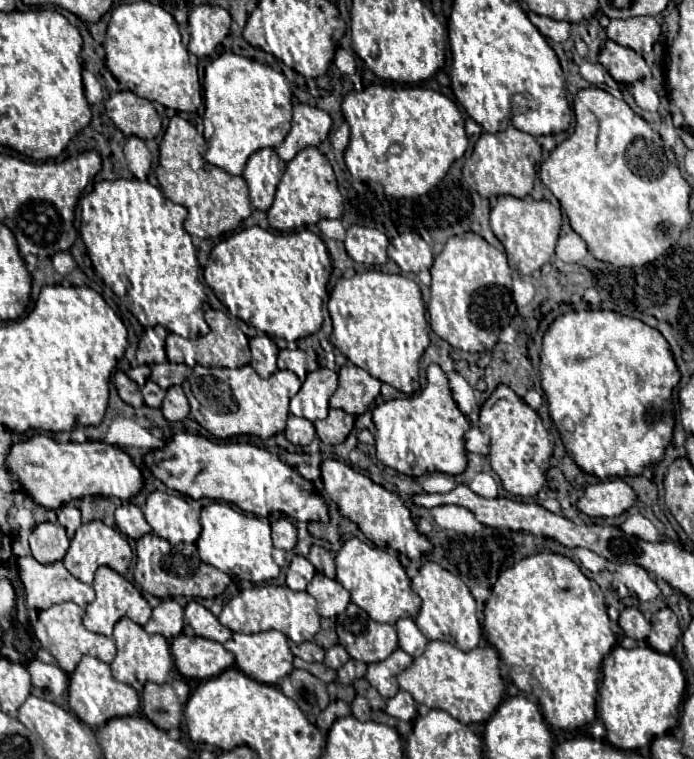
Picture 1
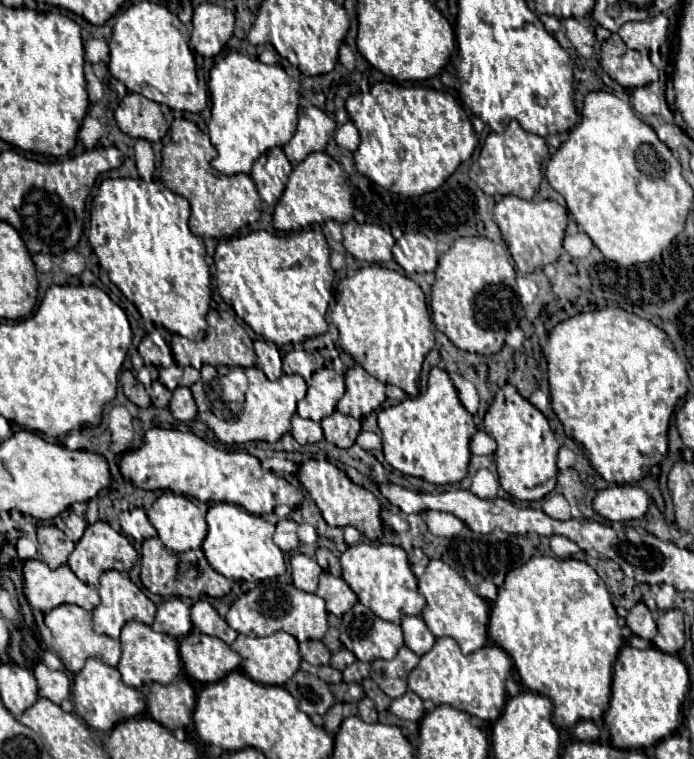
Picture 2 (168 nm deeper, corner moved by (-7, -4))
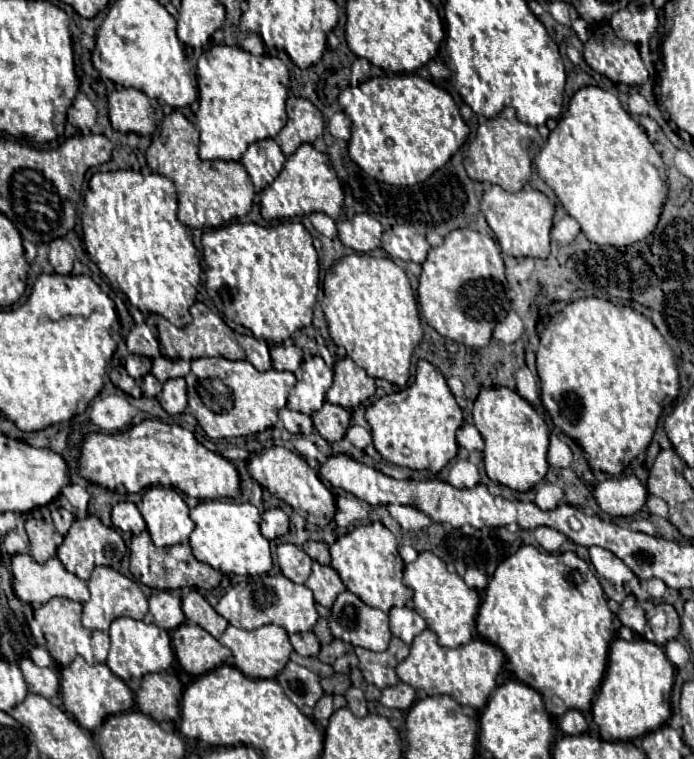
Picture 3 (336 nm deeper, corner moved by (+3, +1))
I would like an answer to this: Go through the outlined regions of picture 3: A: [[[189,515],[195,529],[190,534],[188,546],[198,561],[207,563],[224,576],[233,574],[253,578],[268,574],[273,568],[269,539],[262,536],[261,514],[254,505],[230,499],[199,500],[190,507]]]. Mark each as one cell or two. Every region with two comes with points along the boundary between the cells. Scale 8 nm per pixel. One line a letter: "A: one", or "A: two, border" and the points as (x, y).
A: one

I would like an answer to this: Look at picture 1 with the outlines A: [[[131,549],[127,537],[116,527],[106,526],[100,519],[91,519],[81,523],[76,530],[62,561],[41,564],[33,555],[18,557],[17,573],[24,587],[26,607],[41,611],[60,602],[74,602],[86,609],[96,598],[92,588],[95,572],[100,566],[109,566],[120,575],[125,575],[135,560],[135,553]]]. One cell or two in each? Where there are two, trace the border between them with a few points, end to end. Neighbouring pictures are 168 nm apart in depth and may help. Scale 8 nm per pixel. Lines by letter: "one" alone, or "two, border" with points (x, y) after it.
A: two, border (62, 561), (76, 577), (91, 585)

